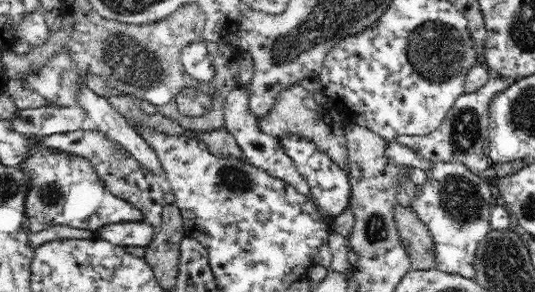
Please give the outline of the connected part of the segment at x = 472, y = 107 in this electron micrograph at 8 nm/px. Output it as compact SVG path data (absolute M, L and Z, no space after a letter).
M492 75L486 84L476 92L464 93L459 96L436 130L424 134L424 136L402 134L402 136L397 136L394 141L413 149L431 162L461 162L474 174L481 175L486 168L492 166L488 153L489 104L492 97L506 90L511 85L510 83L508 79Z

